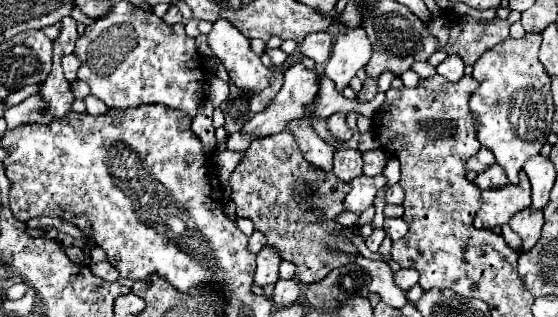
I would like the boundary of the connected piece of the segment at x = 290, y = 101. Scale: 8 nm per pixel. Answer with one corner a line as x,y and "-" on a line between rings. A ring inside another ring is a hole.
298,62
298,64
290,66
290,68
286,68
286,70
284,70
284,86
282,86
282,90
276,94
276,98
274,98
260,114
256,114
252,120
248,120
248,124
244,124
244,128
240,130
240,134
252,136
254,140
280,134
280,132
286,128
286,122
288,122
288,120
302,118
302,116
308,114
304,108
310,106
310,104
316,100
318,88
320,88
320,84
318,84
316,72
306,70
306,66
304,66
302,62

